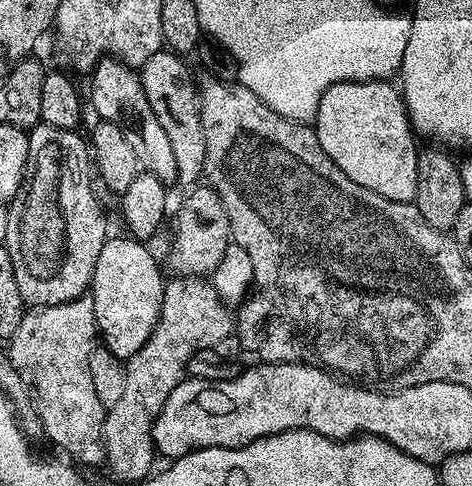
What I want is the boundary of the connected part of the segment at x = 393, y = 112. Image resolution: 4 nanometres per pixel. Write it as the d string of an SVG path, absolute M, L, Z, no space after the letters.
M371 80L331 84L318 102L314 131L330 162L334 162L346 178L358 182L358 186L366 186L366 190L374 190L374 194L382 194L382 198L407 204L415 201L418 190L418 140L408 118L408 107L404 105L403 95L395 83Z

